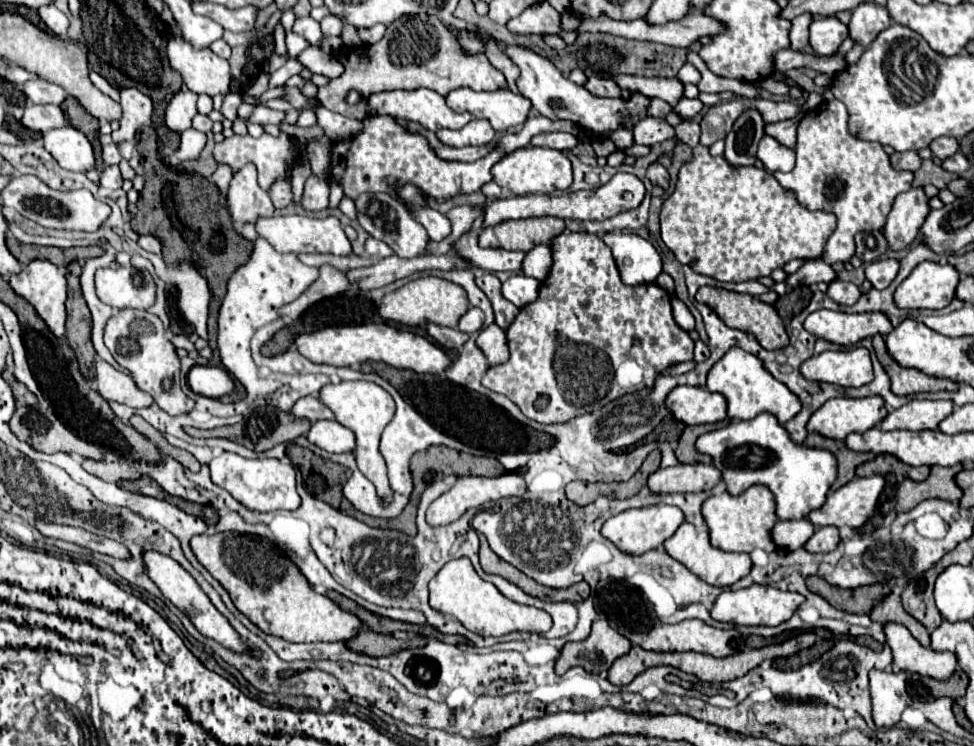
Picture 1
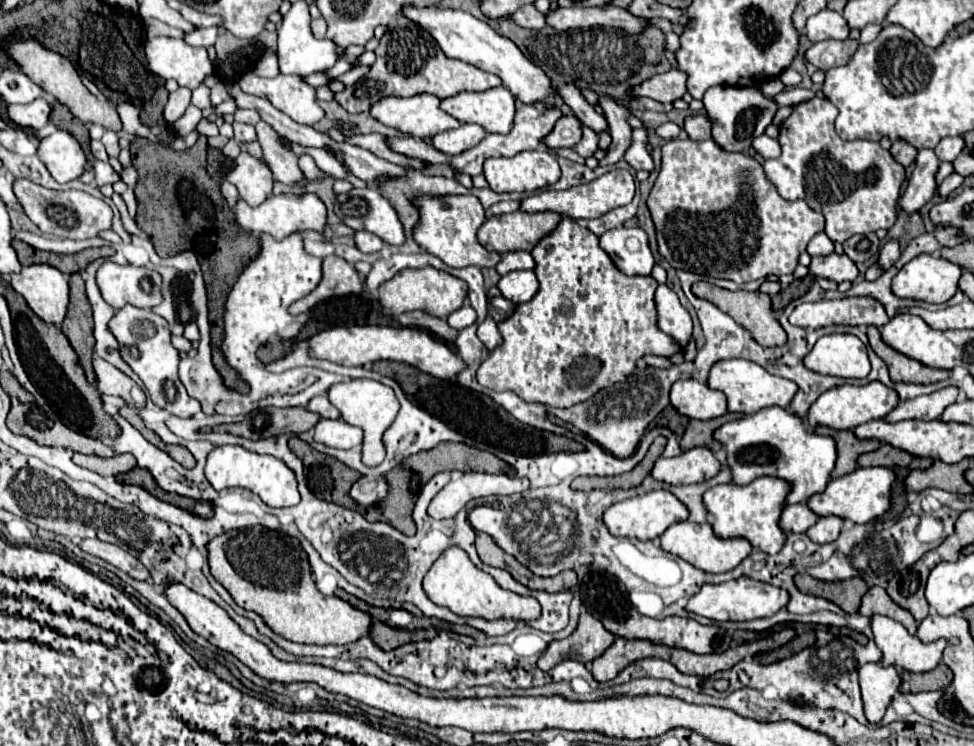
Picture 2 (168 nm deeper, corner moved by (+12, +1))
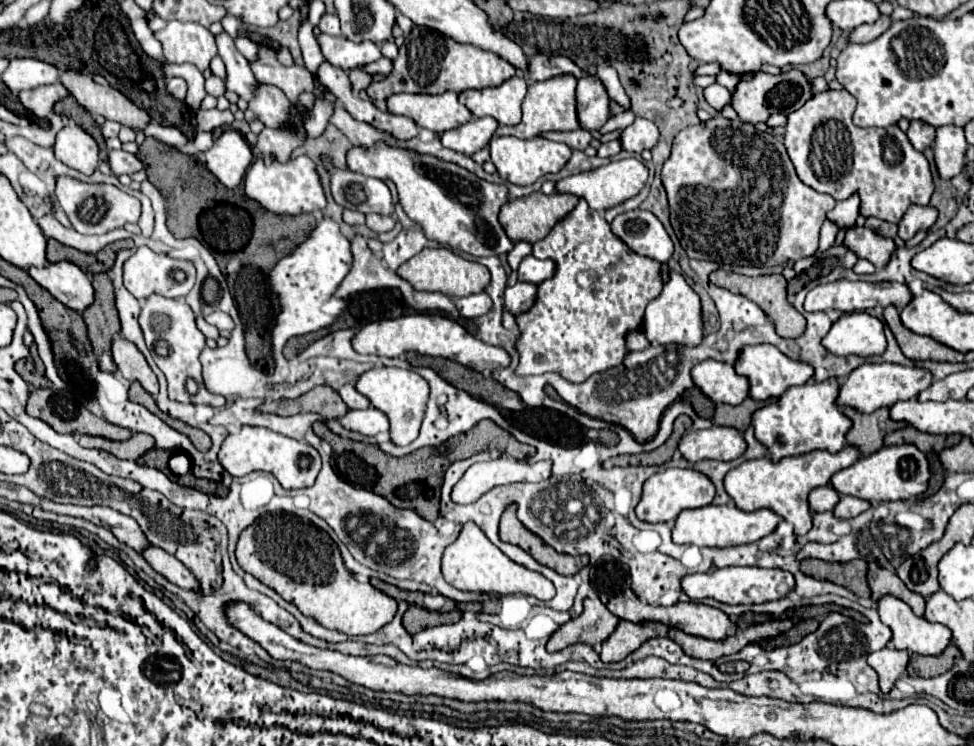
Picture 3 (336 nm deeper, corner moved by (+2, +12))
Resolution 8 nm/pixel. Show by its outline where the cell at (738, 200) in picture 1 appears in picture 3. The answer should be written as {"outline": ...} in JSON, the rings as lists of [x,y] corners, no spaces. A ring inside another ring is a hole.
{"outline":[[[714,116],[700,126],[684,128],[672,144],[672,154],[664,162],[662,182],[670,200],[670,222],[688,258],[710,260],[730,266],[776,266],[788,260],[812,256],[818,250],[820,226],[836,200],[806,186],[790,162],[782,138],[760,132],[742,120]]]}

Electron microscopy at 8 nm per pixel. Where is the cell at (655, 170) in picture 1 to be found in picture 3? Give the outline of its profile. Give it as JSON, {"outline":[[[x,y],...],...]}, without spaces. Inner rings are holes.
{"outline":[[[636,118],[634,124],[624,128],[620,134],[622,148],[626,152],[634,152],[634,154],[654,148],[656,142],[658,142],[658,128],[654,124],[650,124],[650,120],[642,120],[642,118]]]}

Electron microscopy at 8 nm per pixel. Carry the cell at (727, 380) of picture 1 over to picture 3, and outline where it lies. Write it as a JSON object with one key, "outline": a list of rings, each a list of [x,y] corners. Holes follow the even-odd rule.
{"outline":[[[758,344],[758,346],[746,346],[736,362],[736,372],[746,376],[750,380],[750,398],[754,400],[768,400],[768,398],[778,398],[786,388],[806,384],[814,368],[808,362],[802,360],[792,360],[786,354],[782,354],[774,344]]]}

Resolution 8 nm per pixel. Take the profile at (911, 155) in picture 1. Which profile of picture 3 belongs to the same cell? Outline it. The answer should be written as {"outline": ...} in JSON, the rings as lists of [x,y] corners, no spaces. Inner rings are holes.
{"outline":[[[914,120],[914,122],[910,122],[910,128],[908,128],[906,134],[908,134],[912,146],[922,152],[924,148],[928,148],[934,142],[936,128],[926,124],[926,122],[922,122],[922,120]]]}

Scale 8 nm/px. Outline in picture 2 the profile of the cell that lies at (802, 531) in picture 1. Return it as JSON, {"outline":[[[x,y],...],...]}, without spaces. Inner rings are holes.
{"outline":[[[798,503],[784,507],[778,525],[784,533],[806,533],[816,521],[818,517],[812,515],[812,511],[808,511],[808,505]]]}

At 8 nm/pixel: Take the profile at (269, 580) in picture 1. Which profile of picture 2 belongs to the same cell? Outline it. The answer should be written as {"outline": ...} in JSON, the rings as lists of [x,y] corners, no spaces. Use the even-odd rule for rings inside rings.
{"outline":[[[252,527],[252,533],[250,529],[226,531],[214,537],[206,545],[206,549],[208,549],[210,573],[214,575],[214,579],[226,587],[226,591],[242,609],[258,613],[276,635],[282,635],[288,641],[314,643],[314,645],[346,645],[368,635],[372,625],[372,619],[368,613],[354,609],[352,605],[348,605],[346,601],[338,597],[324,597],[316,589],[310,575],[308,561],[306,561],[306,553],[300,549],[296,539],[284,533],[264,529],[264,527]]]}

